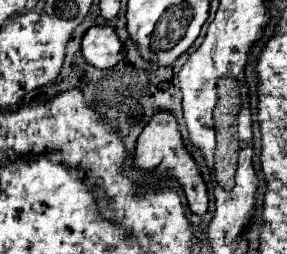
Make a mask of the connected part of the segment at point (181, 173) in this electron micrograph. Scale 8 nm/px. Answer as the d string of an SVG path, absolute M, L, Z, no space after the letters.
M170 110L156 112L154 118L146 124L142 134L138 136L134 166L142 168L142 170L154 170L156 168L156 172L172 174L176 180L180 180L180 184L184 188L184 194L188 198L190 210L194 214L200 214L200 216L206 214L206 210L208 210L208 188L206 188L206 182L204 182L194 158L186 150L182 134L178 130L178 122L176 122L176 118L174 118L174 114Z

